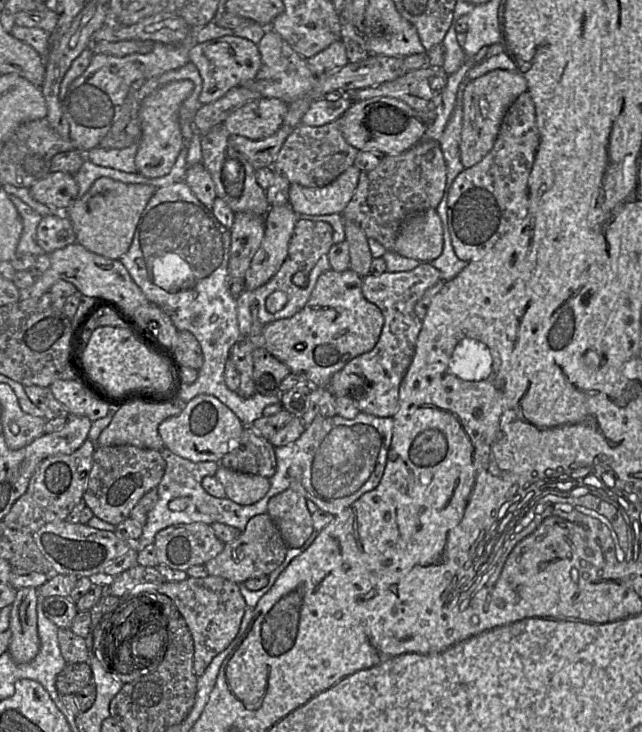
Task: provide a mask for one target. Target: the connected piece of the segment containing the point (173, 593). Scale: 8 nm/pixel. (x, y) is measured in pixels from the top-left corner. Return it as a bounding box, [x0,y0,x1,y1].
[157,576,247,677]

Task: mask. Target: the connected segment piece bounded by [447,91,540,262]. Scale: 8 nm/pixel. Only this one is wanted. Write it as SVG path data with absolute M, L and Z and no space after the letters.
M528 91L508 108L490 151L454 179L447 196L447 222L456 256L470 262L484 256L527 215L528 178L539 146L533 100Z

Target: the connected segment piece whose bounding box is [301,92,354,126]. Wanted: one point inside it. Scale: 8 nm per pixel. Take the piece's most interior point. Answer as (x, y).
(321, 111)

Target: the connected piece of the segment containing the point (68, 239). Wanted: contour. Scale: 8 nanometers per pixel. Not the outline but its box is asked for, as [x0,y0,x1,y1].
[37,212,76,254]

